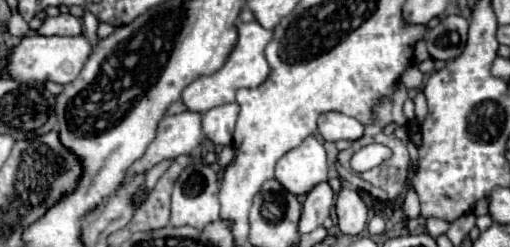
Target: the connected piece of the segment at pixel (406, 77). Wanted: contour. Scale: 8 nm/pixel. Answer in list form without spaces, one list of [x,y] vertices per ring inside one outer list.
[[[411,65],[401,77],[402,84],[408,89],[420,89],[423,74],[416,65]]]

